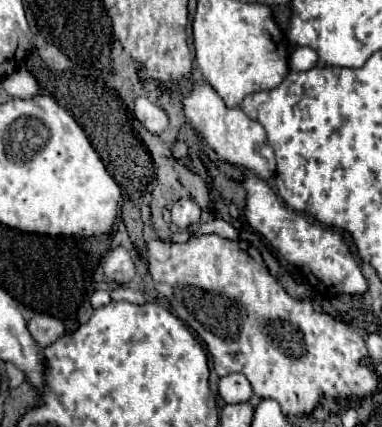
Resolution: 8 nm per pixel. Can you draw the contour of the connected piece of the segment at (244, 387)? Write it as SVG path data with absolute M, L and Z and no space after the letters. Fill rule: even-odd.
M233 373L233 375L225 375L219 381L219 395L225 403L229 405L237 405L237 403L247 403L253 395L249 381L245 379L245 375L241 373Z

